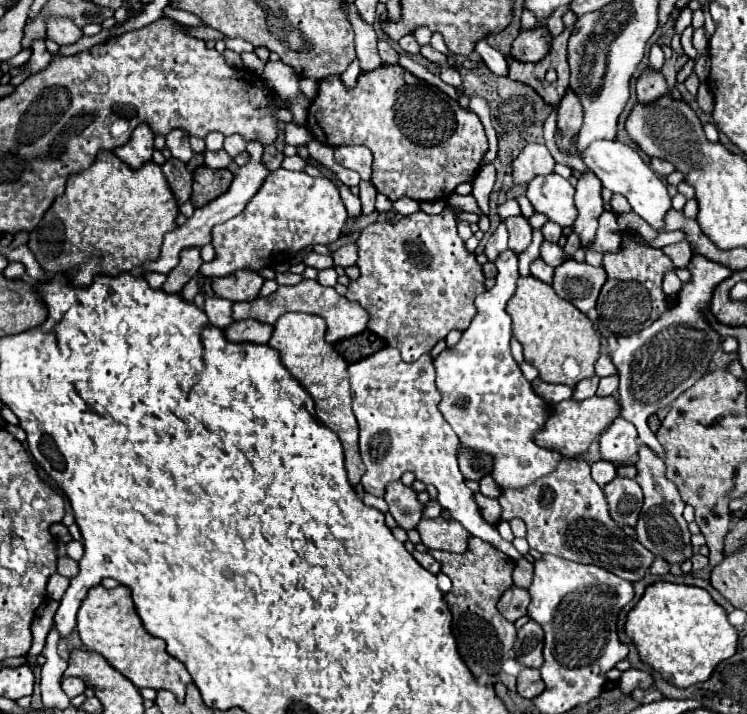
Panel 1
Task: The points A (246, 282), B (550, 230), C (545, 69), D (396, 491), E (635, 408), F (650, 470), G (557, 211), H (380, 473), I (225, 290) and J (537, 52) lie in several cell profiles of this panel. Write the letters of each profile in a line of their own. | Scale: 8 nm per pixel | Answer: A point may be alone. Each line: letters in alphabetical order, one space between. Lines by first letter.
A I
B
C
D
E
F
G
H
J

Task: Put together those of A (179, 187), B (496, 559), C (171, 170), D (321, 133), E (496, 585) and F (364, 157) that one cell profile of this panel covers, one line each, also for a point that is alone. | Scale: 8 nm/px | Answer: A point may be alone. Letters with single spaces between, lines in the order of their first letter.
A C
B E
D
F

